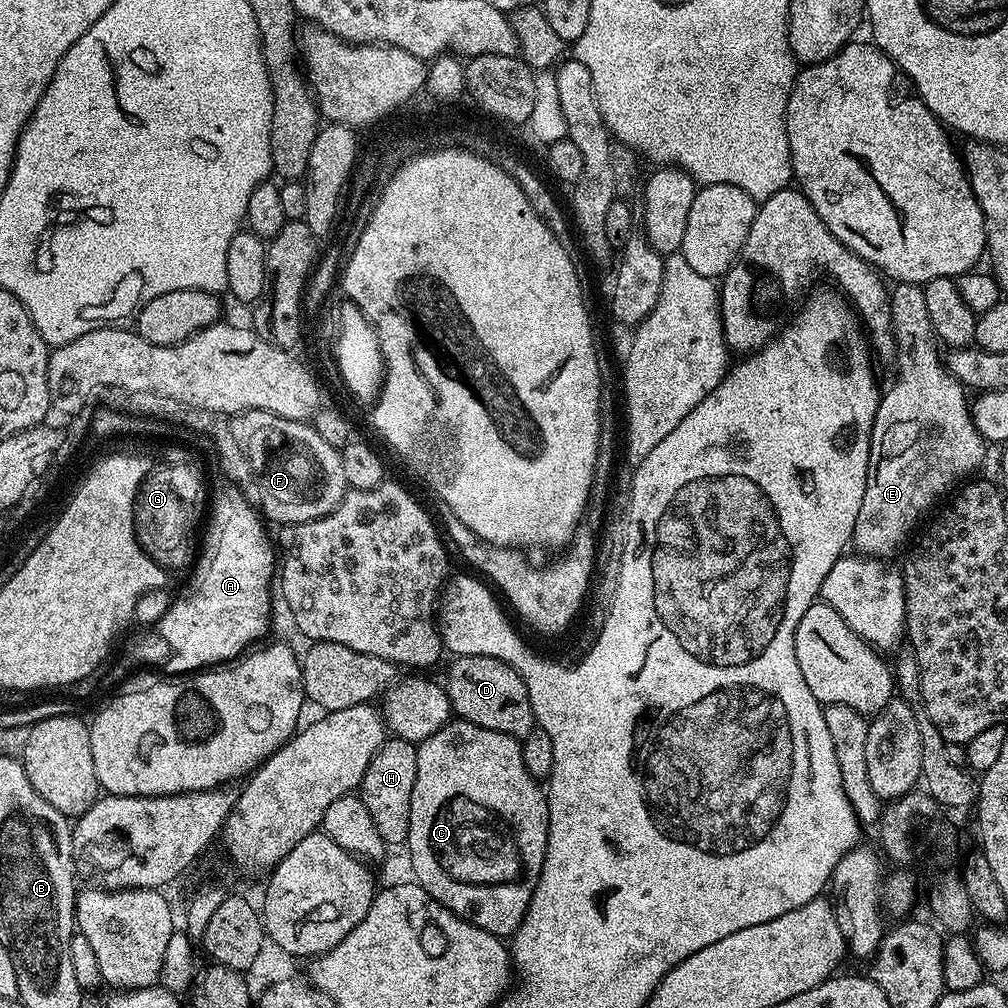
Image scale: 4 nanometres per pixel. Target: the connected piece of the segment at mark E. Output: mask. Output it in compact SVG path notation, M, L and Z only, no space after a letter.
M897 283L889 297L889 308L891 310L890 331L897 346L894 354L897 378L894 384L889 389L886 388L881 395L879 408L875 412L874 426L871 428L871 454L868 459L866 490L863 491L862 505L861 509L858 510L858 519L852 535L853 549L859 555L875 556L876 559L890 558L888 556L892 555L907 540L910 532L917 526L920 518L929 510L930 506L934 505L938 498L942 497L948 490L953 491L955 487L974 474L972 472L983 462L986 454L985 448L987 448L986 442L978 434L977 428L973 424L970 400L969 397L966 398L967 391L961 382L954 378L952 372L947 368L942 354L940 356L938 352L940 348L933 330L933 324L930 322L923 287L919 284Z

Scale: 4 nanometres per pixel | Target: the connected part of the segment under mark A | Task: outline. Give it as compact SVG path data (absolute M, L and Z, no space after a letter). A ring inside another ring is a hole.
M220 478L217 484L213 483L211 485L210 511L206 516L206 531L202 536L202 547L199 549L198 559L195 561L194 567L190 572L192 581L189 582L188 589L185 590L184 596L178 597L164 613L160 612L158 616L158 619L162 621L162 634L164 634L164 638L166 638L166 640L170 642L170 646L172 646L172 656L170 656L172 660L166 662L166 664L172 666L172 674L195 674L213 666L223 665L225 662L235 661L241 654L247 653L257 642L265 639L263 636L267 634L268 623L272 620L272 592L274 596L274 577L278 572L278 552L274 547L273 537L272 540L268 537L268 532L264 527L266 527L266 524L260 513L252 507L252 504L242 494L242 490L233 480Z

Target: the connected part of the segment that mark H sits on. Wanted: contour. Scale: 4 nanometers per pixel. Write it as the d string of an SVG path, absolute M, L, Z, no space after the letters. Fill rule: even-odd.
M399 738L385 739L384 745L374 754L370 766L366 766L366 774L362 778L358 795L370 810L370 818L374 818L374 826L378 826L378 834L382 834L385 845L407 845L410 830L410 794L414 794L414 778L418 774L417 745L409 740Z

